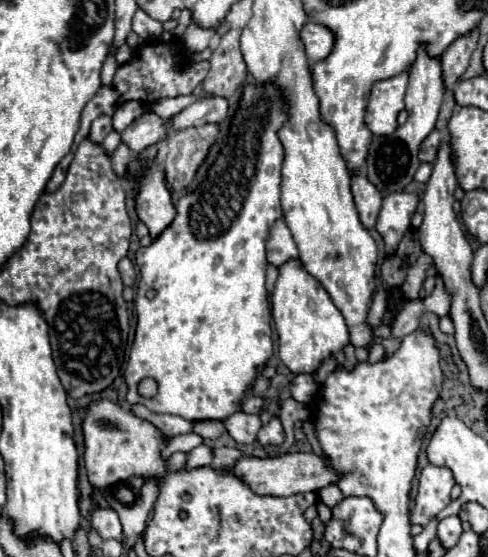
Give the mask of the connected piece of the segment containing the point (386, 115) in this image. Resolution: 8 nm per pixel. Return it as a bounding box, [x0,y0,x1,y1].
[365,72,407,136]

